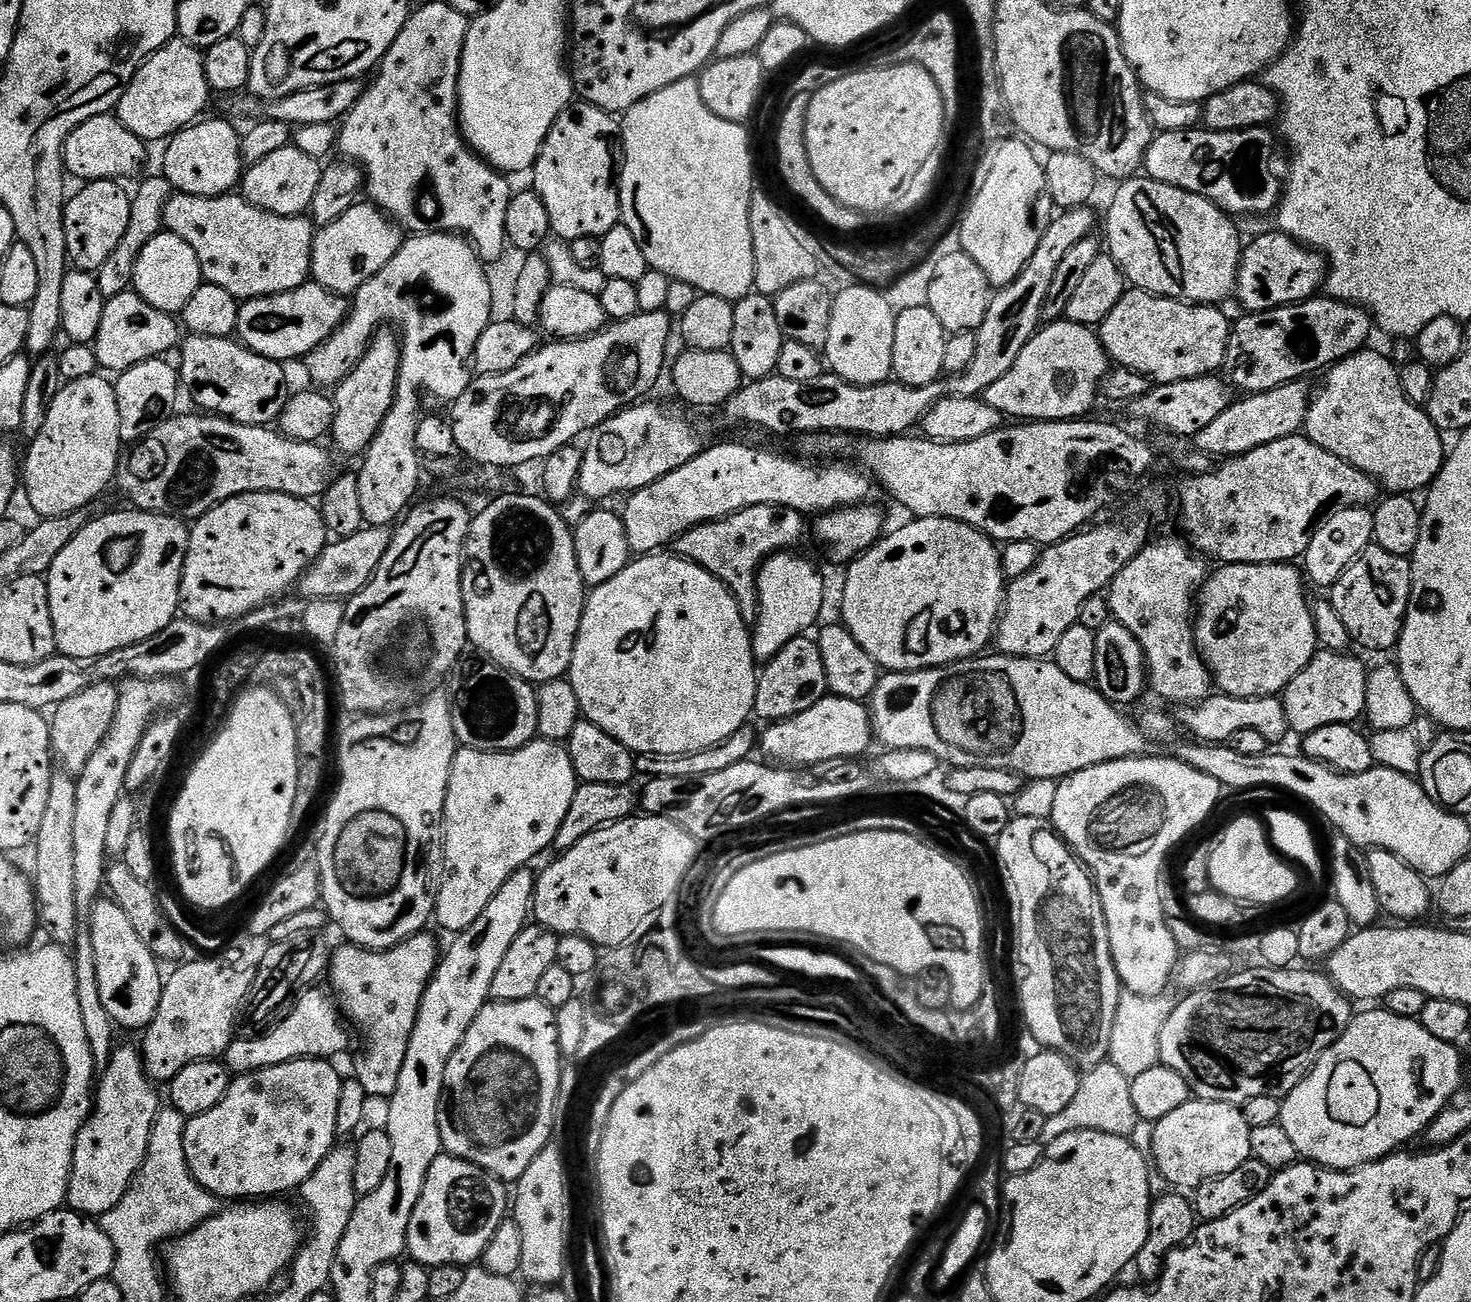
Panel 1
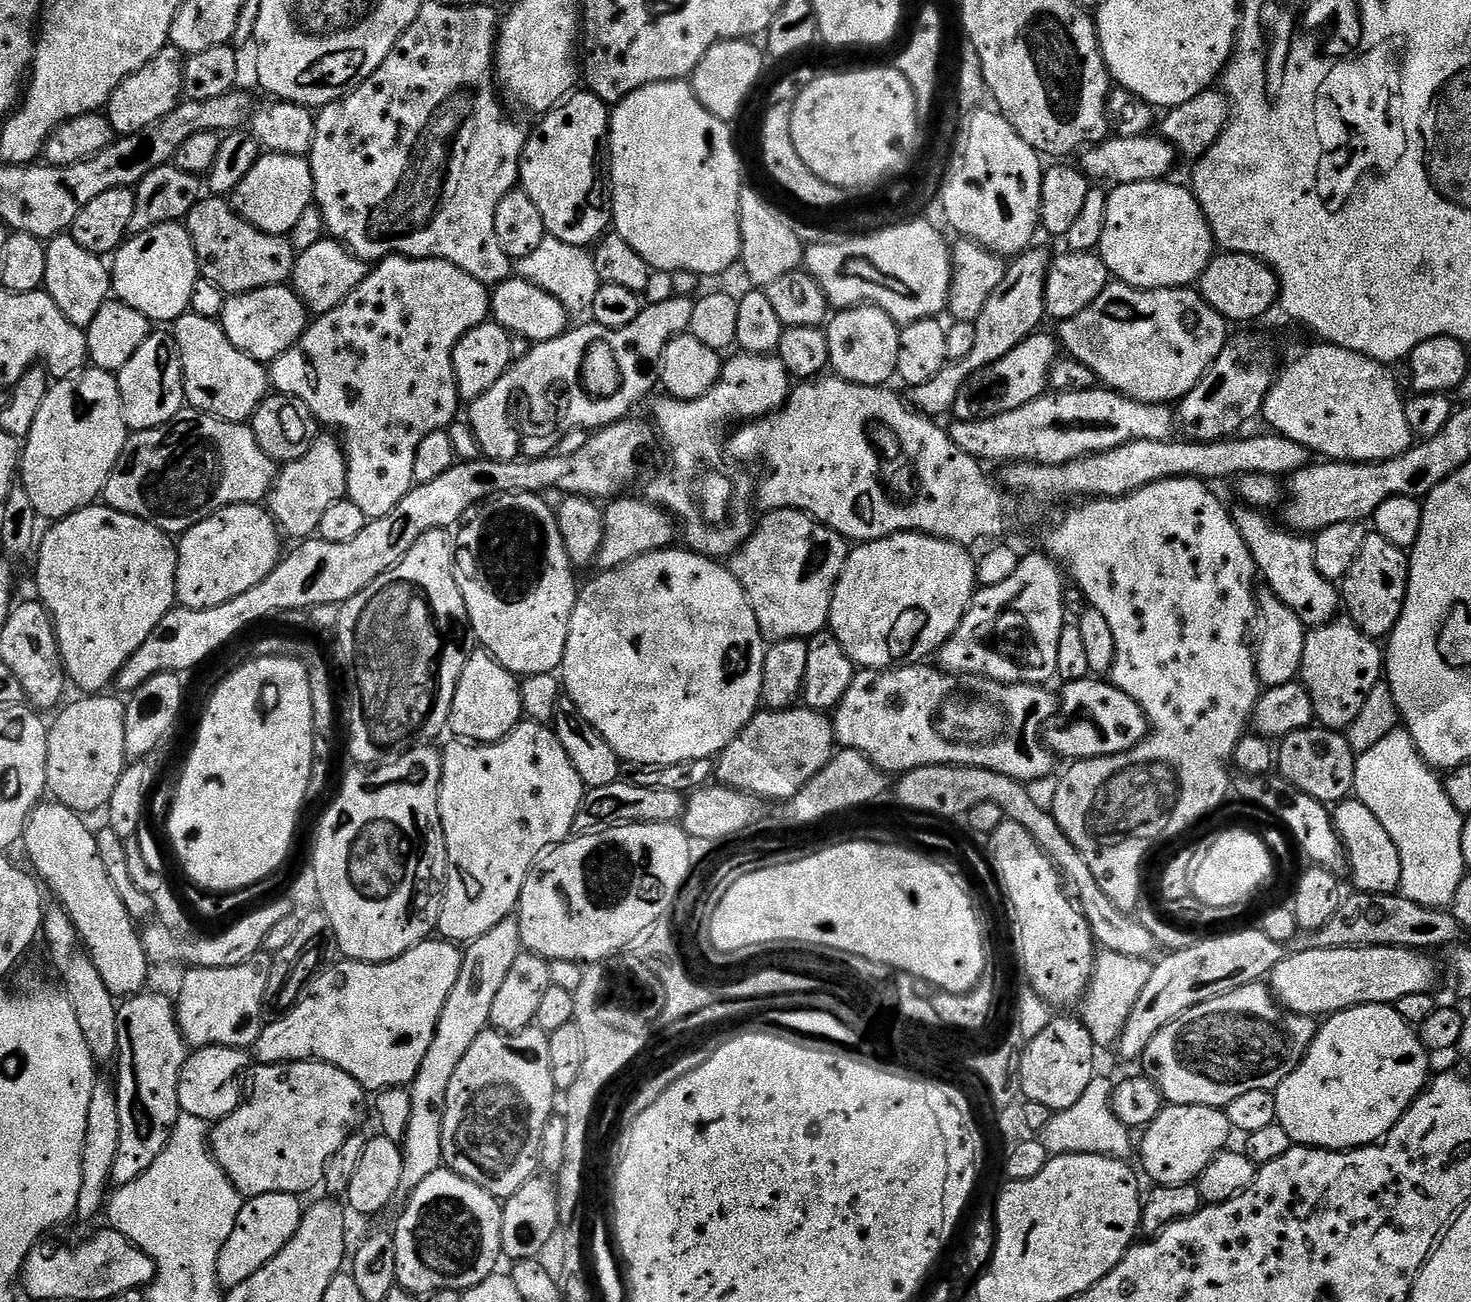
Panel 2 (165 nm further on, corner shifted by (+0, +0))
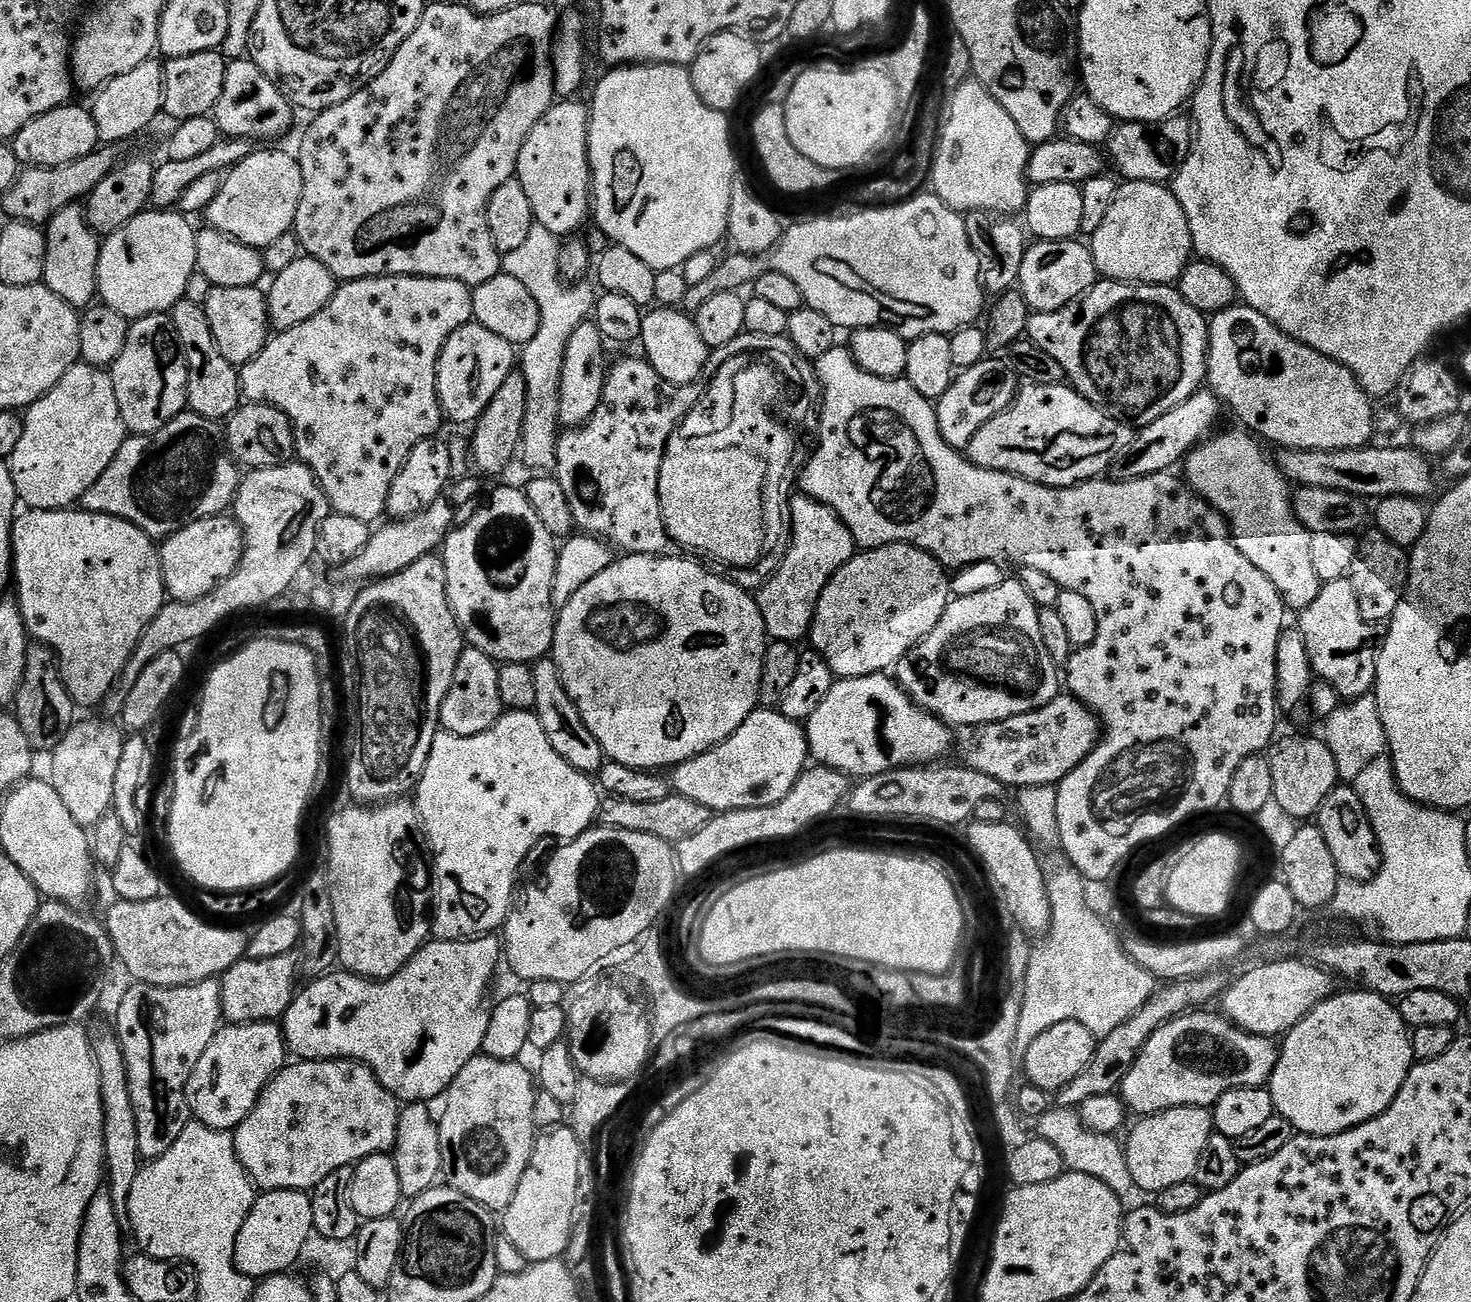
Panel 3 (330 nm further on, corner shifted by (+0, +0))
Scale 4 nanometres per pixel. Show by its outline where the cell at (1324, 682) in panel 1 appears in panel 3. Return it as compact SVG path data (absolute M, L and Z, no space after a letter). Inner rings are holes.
M1345 578L1343 580L1335 580L1329 584L1321 583L1318 598L1314 598L1314 602L1310 602L1310 606L1306 606L1306 610L1299 613L1298 620L1300 620L1298 621L1298 627L1302 634L1302 638L1306 638L1306 652L1310 654L1313 673L1315 673L1319 679L1330 682L1330 686L1334 686L1334 688L1338 690L1341 701L1347 702L1350 700L1357 700L1358 698L1369 695L1369 693L1375 689L1376 671L1378 670L1378 658L1380 657L1380 646L1382 643L1382 632L1377 625L1366 622L1366 618L1362 618L1362 609L1358 606L1358 594L1354 590L1351 579Z

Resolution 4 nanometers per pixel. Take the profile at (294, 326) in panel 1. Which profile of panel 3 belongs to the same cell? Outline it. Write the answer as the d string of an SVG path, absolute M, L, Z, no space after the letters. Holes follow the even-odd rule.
M213 288L206 298L204 313L210 322L214 342L222 350L222 358L237 366L248 364L267 346L270 339L268 302L265 293L254 288Z

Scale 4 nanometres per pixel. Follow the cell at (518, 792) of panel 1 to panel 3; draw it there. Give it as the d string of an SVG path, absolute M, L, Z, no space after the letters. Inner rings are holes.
M508 710L498 718L498 722L494 722L494 726L490 726L490 730L482 734L459 736L443 730L437 732L430 746L430 758L426 762L424 773L420 776L420 782L414 789L414 803L420 812L420 820L424 824L426 843L432 859L430 892L434 897L434 904L436 900L436 913L433 911L430 916L431 935L438 940L467 940L503 929L504 921L507 920L508 913L512 911L514 903L512 891L516 888L516 875L519 874L524 859L543 840L548 840L551 836L556 839L556 842L567 842L593 827L600 814L602 792L597 781L589 773L574 770L574 766L570 766L570 762L566 762L566 758L562 758L562 754L558 754L554 746L550 746L550 738L546 738L546 730L542 730L542 722L538 722L535 711L513 712Z

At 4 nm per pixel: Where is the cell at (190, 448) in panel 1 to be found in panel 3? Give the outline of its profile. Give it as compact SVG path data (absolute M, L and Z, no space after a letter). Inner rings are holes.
M185 410L173 418L162 430L158 430L150 436L129 435L127 439L125 439L124 445L118 450L114 462L110 462L110 466L106 466L106 474L102 474L102 478L98 478L98 482L94 482L94 486L90 486L90 490L86 490L82 501L83 507L89 512L97 512L98 514L106 514L114 518L129 520L130 523L134 526L138 526L145 534L153 538L167 538L173 536L178 530L182 530L186 526L190 526L199 520L205 520L211 516L225 515L225 513L233 507L236 491L240 489L242 468L241 465L232 459L231 455L225 454L222 451L222 432L221 429L219 432L216 428L219 428L217 421L207 420L199 416L197 412Z

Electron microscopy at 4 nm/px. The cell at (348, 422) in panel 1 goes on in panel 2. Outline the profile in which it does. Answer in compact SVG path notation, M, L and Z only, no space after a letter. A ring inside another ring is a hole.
M317 435L302 458L287 461L277 471L276 482L266 497L266 507L276 520L277 528L285 537L293 536L293 541L311 537L319 529L322 514L326 514L327 508L347 497L348 459L344 457L343 443L332 436L335 435Z

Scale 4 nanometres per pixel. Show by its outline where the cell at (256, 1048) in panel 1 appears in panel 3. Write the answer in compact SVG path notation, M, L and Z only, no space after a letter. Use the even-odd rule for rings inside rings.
M485 934L467 940L433 939L418 949L398 974L385 980L367 980L347 970L333 970L297 991L282 1017L284 1041L297 1061L359 1060L397 1101L432 1102L435 1096L440 1098L447 1093L466 1062L481 1055L492 1017L487 1004L488 987L499 964L502 964L501 941L495 935Z

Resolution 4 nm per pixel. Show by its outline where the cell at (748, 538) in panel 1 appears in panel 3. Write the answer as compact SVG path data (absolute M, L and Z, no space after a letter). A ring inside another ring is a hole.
M796 494L792 501L787 501L786 512L790 517L790 528L792 524L792 541L788 544L788 553L785 554L784 561L774 568L764 581L756 596L756 604L762 614L765 633L772 640L785 640L796 644L803 636L805 639L811 633L812 619L816 613L818 598L822 598L822 590L830 582L830 578L834 578L834 574L838 574L838 570L842 570L842 566L846 566L846 562L852 560L858 551L858 545L842 518L838 518L838 514L830 510L830 506L818 502L812 496Z

